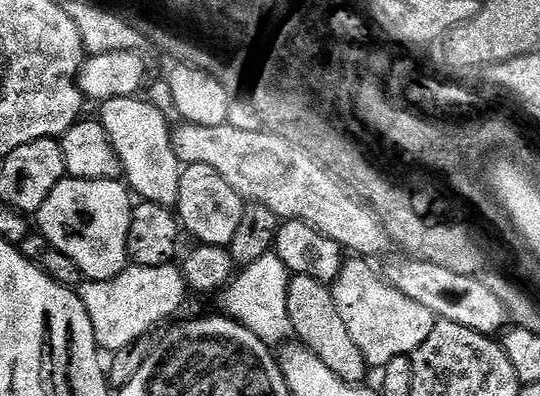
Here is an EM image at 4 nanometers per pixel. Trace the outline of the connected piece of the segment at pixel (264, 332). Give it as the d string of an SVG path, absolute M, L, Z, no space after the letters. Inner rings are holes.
M262 254L242 269L227 287L222 289L223 308L232 316L236 325L248 328L255 336L260 336L267 344L275 344L283 335L288 335L287 290L289 274L276 257ZM239 276L239 277L238 277ZM235 320L236 321L235 321Z

